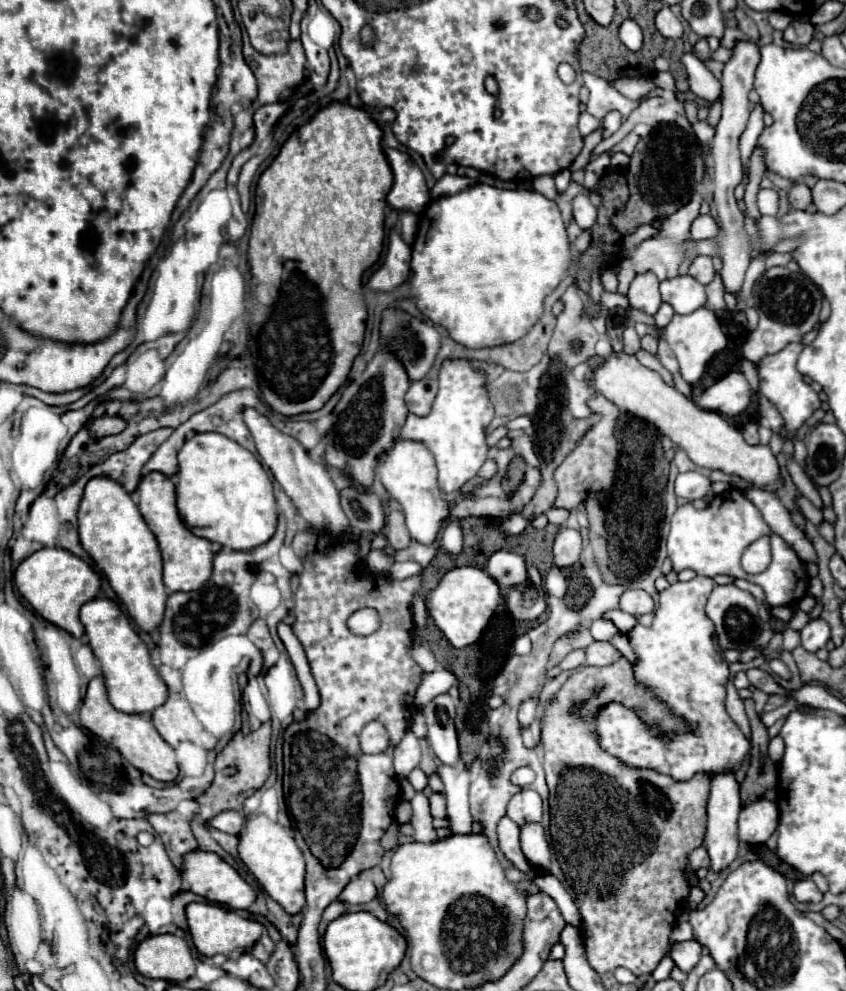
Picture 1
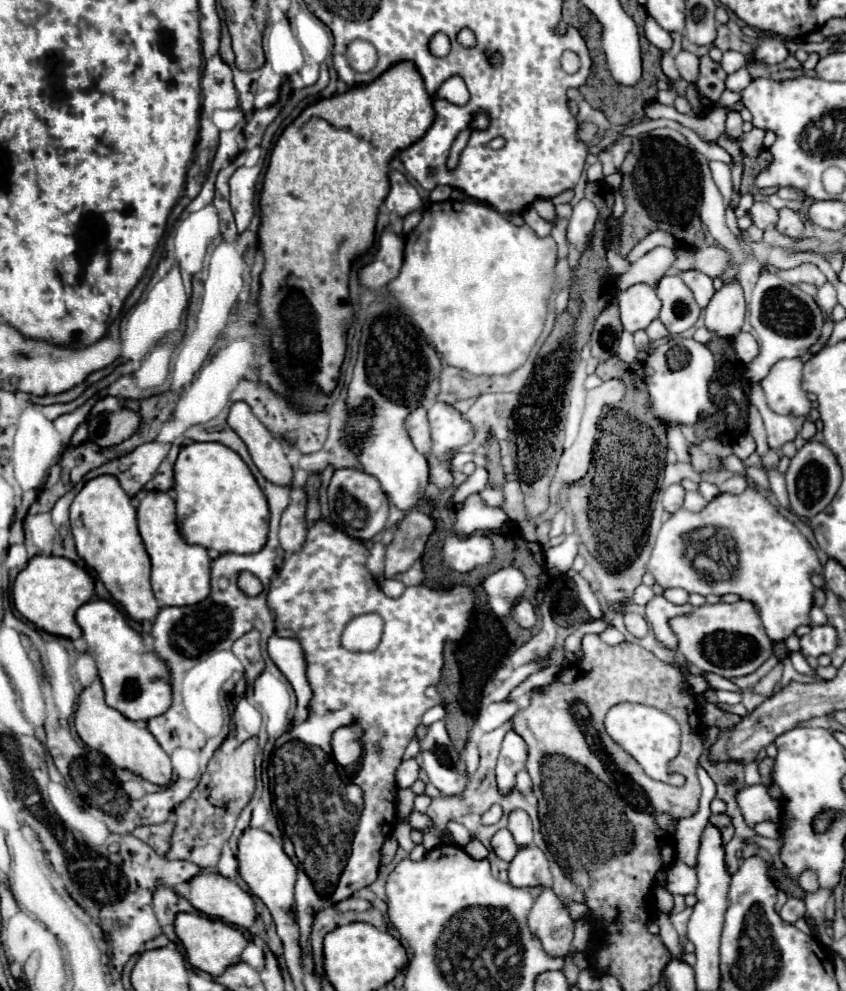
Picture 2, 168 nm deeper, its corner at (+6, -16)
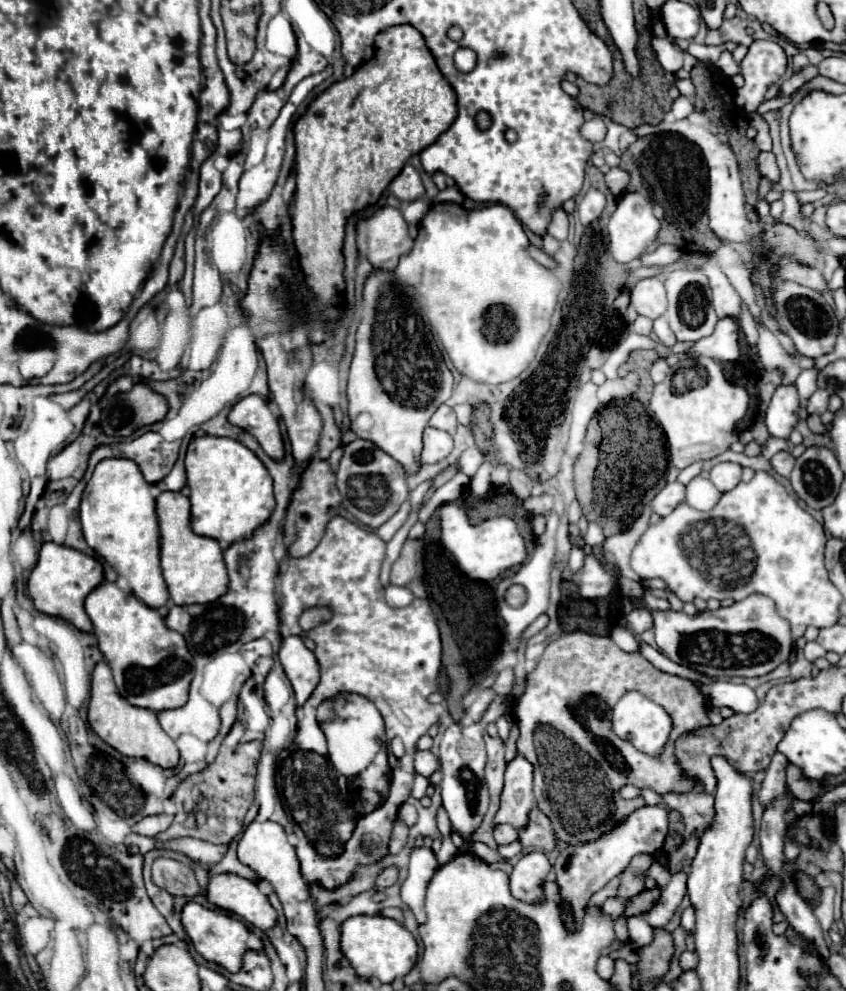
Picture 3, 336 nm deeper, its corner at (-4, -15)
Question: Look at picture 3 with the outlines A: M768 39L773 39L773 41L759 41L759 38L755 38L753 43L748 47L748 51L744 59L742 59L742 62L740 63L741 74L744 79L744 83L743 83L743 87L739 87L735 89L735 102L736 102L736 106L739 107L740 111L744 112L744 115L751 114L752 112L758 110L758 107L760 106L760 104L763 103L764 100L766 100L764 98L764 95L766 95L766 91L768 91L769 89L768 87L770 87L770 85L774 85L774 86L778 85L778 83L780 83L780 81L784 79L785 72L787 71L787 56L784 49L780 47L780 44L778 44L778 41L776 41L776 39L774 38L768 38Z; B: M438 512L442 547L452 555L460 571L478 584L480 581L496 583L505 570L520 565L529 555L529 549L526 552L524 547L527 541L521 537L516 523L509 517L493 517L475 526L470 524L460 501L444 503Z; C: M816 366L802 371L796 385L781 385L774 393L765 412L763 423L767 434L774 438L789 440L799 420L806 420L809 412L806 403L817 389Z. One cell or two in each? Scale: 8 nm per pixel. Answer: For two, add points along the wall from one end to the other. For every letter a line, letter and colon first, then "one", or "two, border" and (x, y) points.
A: one
B: one
C: two, border (796, 385), (799, 402), (798, 416), (800, 419)

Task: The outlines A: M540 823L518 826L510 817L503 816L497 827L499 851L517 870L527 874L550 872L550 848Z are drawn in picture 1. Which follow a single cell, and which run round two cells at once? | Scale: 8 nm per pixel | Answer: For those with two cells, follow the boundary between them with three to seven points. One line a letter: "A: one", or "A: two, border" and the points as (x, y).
A: two, border (521, 827), (519, 833), (520, 849), (534, 870)

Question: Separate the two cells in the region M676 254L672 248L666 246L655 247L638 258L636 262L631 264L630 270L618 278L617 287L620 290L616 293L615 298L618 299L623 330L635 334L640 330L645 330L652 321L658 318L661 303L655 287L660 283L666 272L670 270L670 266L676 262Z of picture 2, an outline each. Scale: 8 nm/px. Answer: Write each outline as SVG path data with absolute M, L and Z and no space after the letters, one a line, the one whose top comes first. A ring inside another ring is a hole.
M655 247L631 264L630 270L618 278L617 287L625 290L639 283L657 287L670 266L676 262L676 254L672 248Z
M639 283L618 290L615 298L618 299L623 330L630 334L645 330L660 313L661 303L656 289L648 284Z

